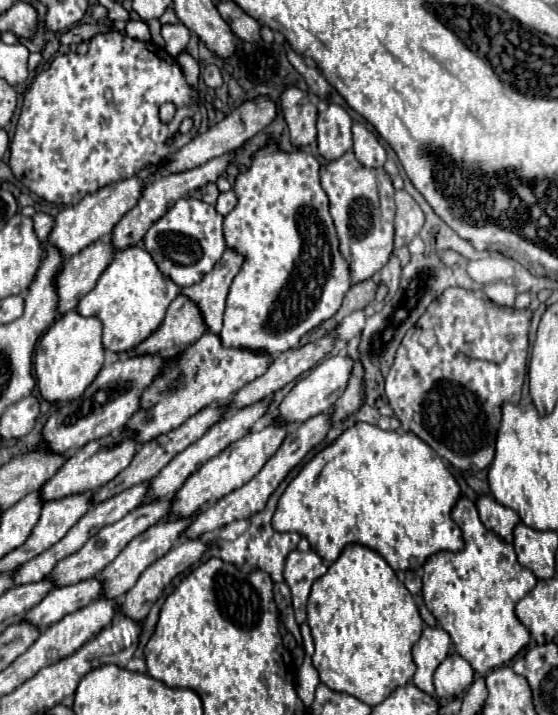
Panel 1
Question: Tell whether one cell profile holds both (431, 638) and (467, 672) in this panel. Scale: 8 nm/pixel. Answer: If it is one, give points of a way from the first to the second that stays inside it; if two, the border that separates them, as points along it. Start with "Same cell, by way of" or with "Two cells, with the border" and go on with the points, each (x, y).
Two cells, with the border (440, 702), (440, 698), (435, 692), (435, 670), (452, 651)

